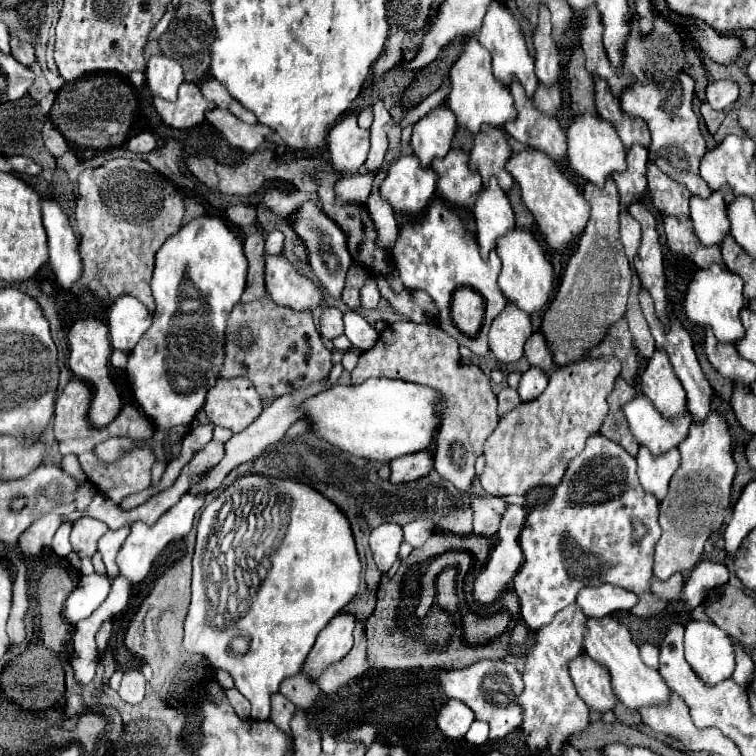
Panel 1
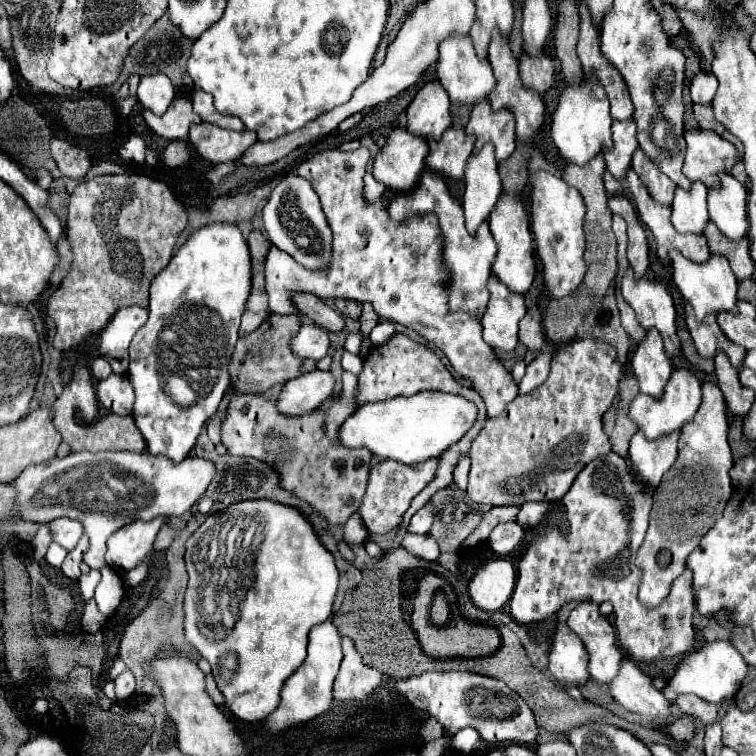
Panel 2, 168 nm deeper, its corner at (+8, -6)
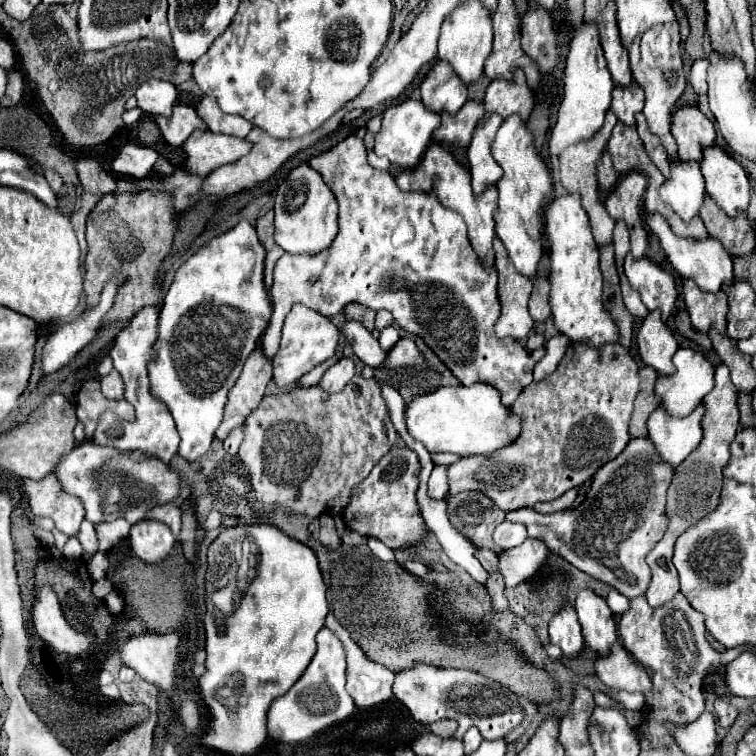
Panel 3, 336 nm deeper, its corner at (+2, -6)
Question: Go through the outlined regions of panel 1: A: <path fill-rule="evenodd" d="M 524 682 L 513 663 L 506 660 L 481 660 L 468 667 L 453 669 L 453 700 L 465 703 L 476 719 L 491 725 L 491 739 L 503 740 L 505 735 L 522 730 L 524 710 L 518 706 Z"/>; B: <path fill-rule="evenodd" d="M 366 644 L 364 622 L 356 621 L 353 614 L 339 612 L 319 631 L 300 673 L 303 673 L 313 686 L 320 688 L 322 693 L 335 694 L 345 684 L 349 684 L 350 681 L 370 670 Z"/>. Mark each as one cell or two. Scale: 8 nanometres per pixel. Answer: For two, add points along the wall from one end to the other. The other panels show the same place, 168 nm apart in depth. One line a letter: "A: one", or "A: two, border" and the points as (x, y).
A: one
B: two, border (356, 621), (351, 648), (318, 677), (317, 685)

